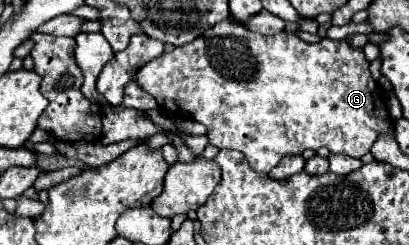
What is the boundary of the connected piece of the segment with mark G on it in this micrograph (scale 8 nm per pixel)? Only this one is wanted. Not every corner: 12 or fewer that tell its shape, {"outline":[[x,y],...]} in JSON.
{"outline":[[231,19],[145,63],[259,173],[393,131],[361,49]]}

